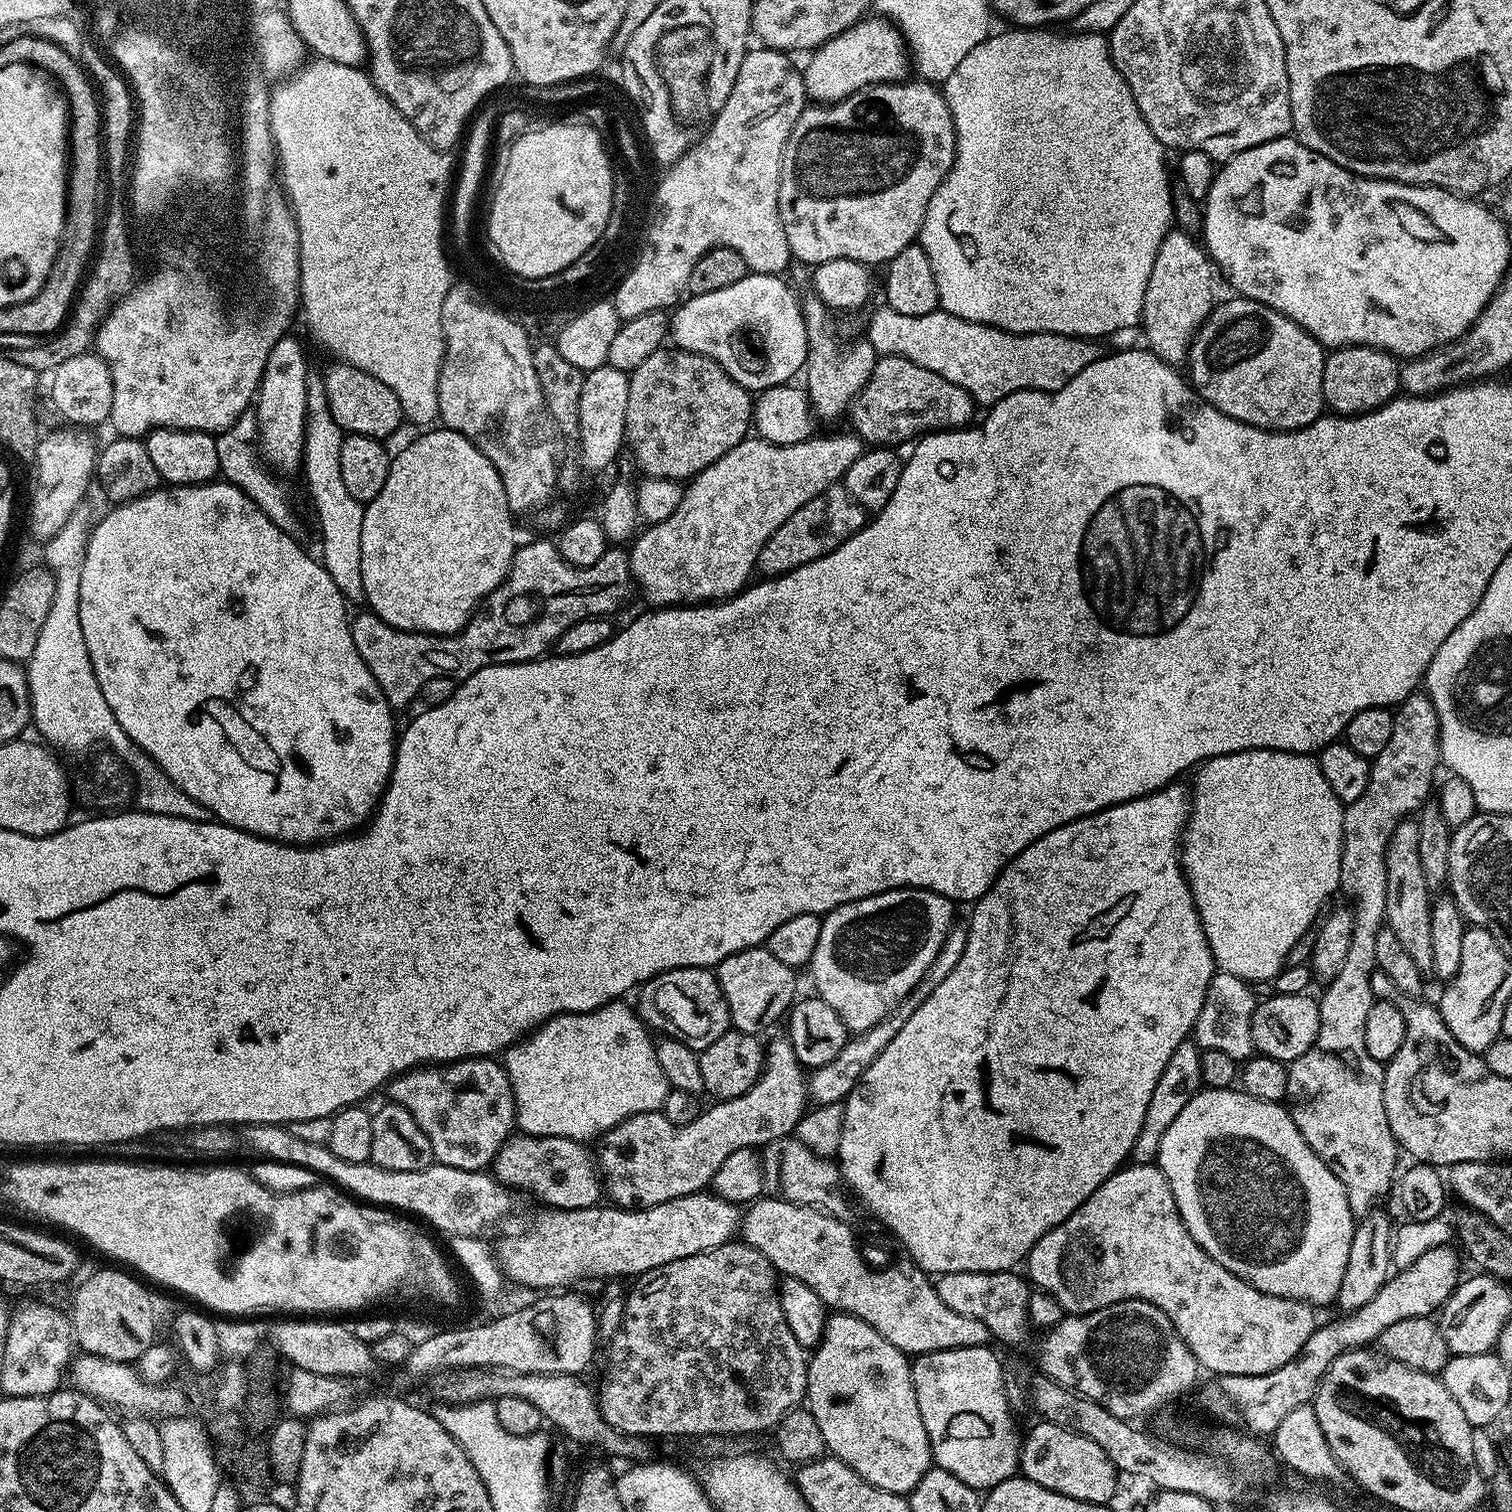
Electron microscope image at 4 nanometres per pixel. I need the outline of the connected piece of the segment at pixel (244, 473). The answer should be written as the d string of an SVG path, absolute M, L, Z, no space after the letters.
M255 413L240 416L234 426L216 436L218 464L221 477L229 484L240 488L283 532L297 533L298 518L287 486L264 464L259 455L259 428Z

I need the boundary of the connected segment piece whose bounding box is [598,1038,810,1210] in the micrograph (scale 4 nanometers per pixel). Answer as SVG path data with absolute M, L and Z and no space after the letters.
M787 1038L780 1040L767 1041L766 1055L764 1057L764 1068L760 1071L760 1077L750 1086L750 1090L746 1090L746 1094L735 1096L729 1100L721 1100L713 1103L713 1108L705 1107L701 1111L700 1116L694 1122L690 1122L690 1126L674 1126L674 1122L670 1122L670 1118L664 1116L663 1111L643 1112L642 1114L634 1114L630 1118L623 1120L618 1126L614 1126L610 1131L604 1133L600 1144L600 1156L598 1152L598 1167L602 1177L602 1188L613 1205L618 1208L649 1208L650 1206L658 1206L658 1202L670 1202L670 1198L682 1198L686 1194L694 1194L695 1192L705 1191L711 1185L714 1174L718 1174L718 1166L722 1166L722 1162L726 1162L726 1158L730 1158L730 1154L734 1154L734 1150L742 1150L743 1148L759 1149L761 1146L776 1140L780 1136L791 1136L795 1133L798 1122L804 1116L806 1109L809 1107L808 1099L808 1077L805 1069L798 1062L798 1058L794 1054L794 1046Z

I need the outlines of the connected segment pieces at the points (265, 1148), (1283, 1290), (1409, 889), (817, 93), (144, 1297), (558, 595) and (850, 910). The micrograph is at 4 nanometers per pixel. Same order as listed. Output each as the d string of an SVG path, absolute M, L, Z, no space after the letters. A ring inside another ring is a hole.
M251 1124L242 1132L247 1144L258 1154L306 1168L330 1180L333 1185L365 1203L415 1216L418 1214L436 1229L454 1237L481 1237L500 1225L514 1206L513 1191L488 1172L457 1170L433 1163L420 1171L386 1170L373 1164L345 1162L326 1144L294 1136L289 1127L278 1124ZM410 1212L410 1213L408 1213Z
M1205 1087L1197 1092L1194 1098L1190 1098L1186 1106L1182 1106L1178 1118L1174 1118L1174 1122L1170 1122L1170 1127L1166 1129L1166 1134L1162 1134L1162 1146L1155 1163L1162 1170L1162 1174L1166 1174L1166 1182L1170 1182L1170 1190L1174 1194L1178 1214L1186 1230L1190 1230L1190 1238L1194 1238L1194 1242L1198 1242L1198 1246L1202 1246L1202 1250L1206 1250L1206 1254L1210 1254L1210 1258L1218 1262L1218 1266L1226 1266L1230 1274L1238 1274L1242 1282L1254 1286L1254 1290L1262 1290L1262 1294L1305 1300L1313 1306L1331 1305L1335 1301L1338 1286L1342 1286L1342 1274L1346 1274L1346 1258L1350 1258L1354 1217L1350 1210L1350 1202L1346 1202L1346 1189L1332 1172L1331 1163L1318 1158L1318 1154L1310 1150L1306 1138L1302 1138L1298 1126L1294 1126L1291 1111L1283 1103L1259 1100L1235 1087Z
M1415 819L1403 820L1390 834L1390 842L1386 846L1386 910L1384 918L1386 926L1394 934L1398 934L1398 942L1406 949L1406 954L1414 958L1414 962L1422 970L1431 969L1432 939L1430 938L1430 910L1432 896L1426 886L1426 877L1422 874L1422 861L1418 854L1418 826Z
M875 19L861 20L842 34L830 38L807 57L808 65L803 65L802 75L804 94L809 101L817 105L837 104L873 84L899 84L909 79L910 53L904 35L891 20Z
M116 1266L108 1267L112 1268L100 1268L93 1276L86 1277L72 1296L70 1319L74 1344L81 1353L103 1360L132 1364L151 1344L157 1343L156 1304L152 1301L151 1294L139 1284L141 1281L131 1271L121 1270Z
M532 540L529 544L521 543L516 549L512 565L505 580L488 595L487 600L472 613L468 624L452 636L432 636L429 632L403 632L378 618L371 610L363 610L351 617L354 646L362 654L362 662L374 674L380 692L393 709L404 708L413 699L419 697L422 686L435 676L451 676L459 682L470 674L495 664L521 664L527 660L539 660L555 645L556 640L574 622L591 616L611 617L628 599L634 596L634 581L628 552L623 547L612 546L594 566L574 566L562 558L559 547L548 540Z
M895 888L894 890L879 892L870 898L862 898L838 906L834 911L823 917L822 934L818 934L818 946L814 949L810 973L812 972L812 984L816 987L813 988L815 995L819 996L822 1002L826 1002L826 1006L830 1006L830 1010L834 1010L834 1014L838 1014L838 1018L842 1018L842 1022L848 1027L849 1033L859 1034L870 1030L870 1026L878 1026L878 1022L882 1022L882 1018L889 1016L906 998L906 994L910 994L910 990L914 990L914 986L918 986L918 982L924 980L926 970L930 970L930 962L934 962L946 934L953 926L952 908L954 908L953 901L946 899L942 894L931 892L925 888Z

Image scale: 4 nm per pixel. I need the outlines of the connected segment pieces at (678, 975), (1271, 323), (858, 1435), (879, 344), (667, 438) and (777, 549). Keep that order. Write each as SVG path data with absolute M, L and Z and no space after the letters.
M675 968L658 974L653 980L647 980L639 989L640 1004L638 1015L649 1029L665 1028L665 1033L671 1034L675 1039L681 1040L686 1046L697 1050L709 1048L722 1034L730 1030L732 1019L730 1010L726 1006L726 998L722 994L722 986L718 982L715 971L710 968Z
M1239 294L1233 295L1233 297L1233 300L1224 300L1221 304L1219 301L1219 303L1213 307L1208 317L1200 323L1200 329L1196 331L1196 336L1192 340L1191 346L1188 348L1186 369L1188 368L1189 373L1187 372L1187 375L1190 377L1192 387L1196 389L1196 392L1202 399L1206 402L1210 402L1222 414L1226 414L1238 422L1249 424L1255 428L1266 428L1270 432L1293 432L1299 428L1310 426L1319 416L1325 415L1326 412L1324 395L1322 394L1322 370L1324 369L1324 358L1326 355L1324 345L1318 343L1318 341L1298 322L1286 318L1286 314L1282 314L1262 302L1254 302L1250 298Z
M845 1312L829 1315L828 1321L824 1323L822 1338L808 1361L806 1407L811 1412L814 1422L818 1422L818 1430L822 1430L825 1449L836 1459L846 1462L846 1466L850 1466L850 1470L854 1470L863 1480L870 1482L870 1486L874 1486L878 1490L907 1496L914 1490L914 1486L918 1486L918 1482L922 1482L922 1474L926 1474L929 1468L933 1467L930 1438L926 1434L926 1426L922 1426L922 1414L918 1414L918 1398L914 1394L912 1365L909 1357L905 1353L899 1352L894 1346L890 1346L890 1342L886 1342L886 1338L882 1338L882 1334L878 1334L878 1330L874 1330L874 1326L866 1326L866 1322L862 1322L862 1318L854 1318Z
M880 306L880 309L871 316L868 330L864 334L874 346L877 355L904 357L907 361L915 362L918 366L941 375L946 381L962 386L971 394L977 405L984 404L983 407L986 408L1023 389L1037 389L1039 392L1061 389L1074 378L1075 374L1081 373L1100 356L1100 350L1095 345L1097 343L1085 337L1056 335L1053 332L1032 332L1030 335L1022 335L989 324L971 323L941 308L930 314L912 316L898 314L893 308Z
M675 346L662 347L650 354L642 366L635 368L628 381L630 398L626 402L626 448L632 451L645 477L687 482L706 470L706 466L718 462L722 454L734 450L734 446L745 440L753 427L753 393L734 382L734 378L730 378L722 366L702 354L684 352Z
M843 483L831 484L822 494L810 498L802 510L794 510L774 534L762 546L762 550L756 559L756 566L765 577L775 578L784 572L794 570L811 560L822 558L830 554L842 542L846 542L858 529L866 523L866 513L863 506L845 490Z

